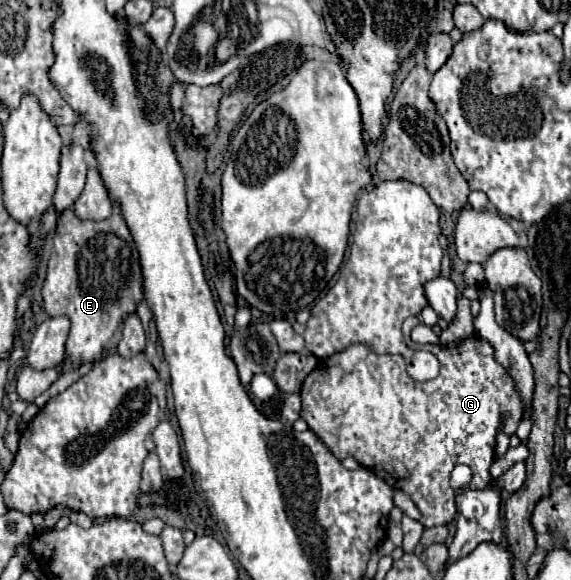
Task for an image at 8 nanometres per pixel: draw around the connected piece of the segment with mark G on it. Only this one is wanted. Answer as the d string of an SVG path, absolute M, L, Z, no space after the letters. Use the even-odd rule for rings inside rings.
M411 316L403 324L403 336L409 348L429 350L441 362L441 372L431 382L415 382L405 370L403 356L379 356L373 354L369 346L355 344L347 350L329 356L317 364L317 368L301 384L301 418L307 422L309 430L335 454L335 458L345 460L353 456L385 480L391 488L399 488L409 494L413 504L421 512L421 522L425 528L449 524L455 514L455 498L459 490L449 486L449 474L457 464L467 464L473 470L473 480L467 486L469 490L485 490L491 484L489 468L495 458L497 432L515 434L523 406L521 398L515 392L515 382L509 378L507 370L495 362L491 344L481 338L469 338L457 348L439 348L435 344L417 344L411 340L411 330L417 326L417 316ZM437 394L439 400L431 402L431 396Z

